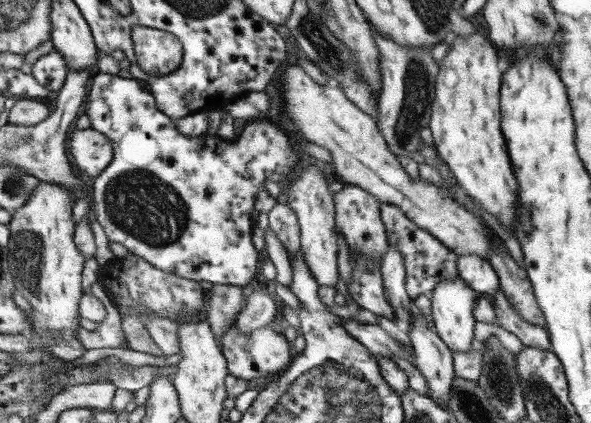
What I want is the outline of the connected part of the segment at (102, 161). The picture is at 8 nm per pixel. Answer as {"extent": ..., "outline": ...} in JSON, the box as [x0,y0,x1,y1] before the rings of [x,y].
{"extent":[70,129,114,178],"outline":[[[94,129],[75,130],[70,153],[81,171],[97,178],[114,159],[114,148],[108,136]]]}

